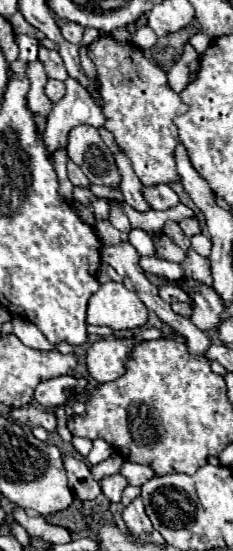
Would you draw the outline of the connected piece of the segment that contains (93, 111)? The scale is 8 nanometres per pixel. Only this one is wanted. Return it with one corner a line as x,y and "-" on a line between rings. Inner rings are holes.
68,78
66,82
66,94
60,102
54,104
46,130
42,132
42,142
48,154
52,156
56,150
64,150
68,144
68,132
80,124
90,126
104,126
104,112
102,108
92,100
92,96
86,92
84,86
80,86
76,80

